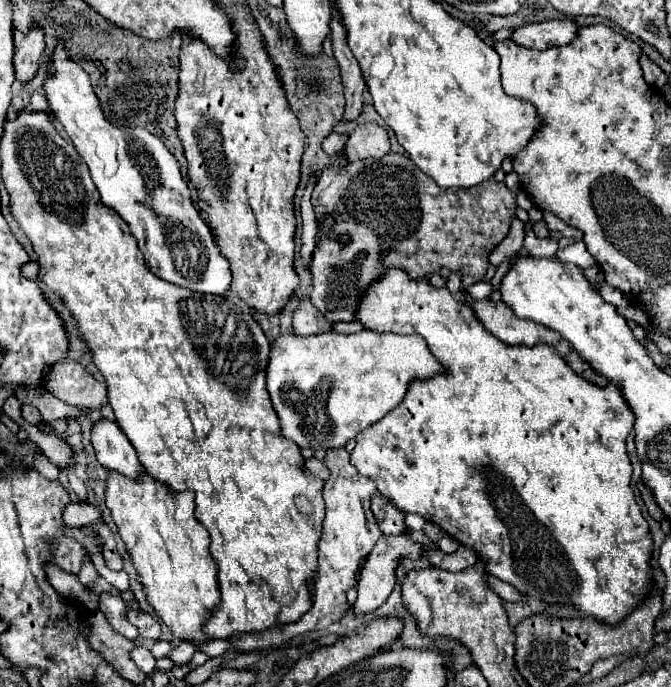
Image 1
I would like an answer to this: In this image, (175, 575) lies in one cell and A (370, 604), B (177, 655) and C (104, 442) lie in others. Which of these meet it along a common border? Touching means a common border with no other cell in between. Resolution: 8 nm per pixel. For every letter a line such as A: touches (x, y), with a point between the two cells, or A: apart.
A: apart
B: touches (187, 640)
C: touches (125, 474)

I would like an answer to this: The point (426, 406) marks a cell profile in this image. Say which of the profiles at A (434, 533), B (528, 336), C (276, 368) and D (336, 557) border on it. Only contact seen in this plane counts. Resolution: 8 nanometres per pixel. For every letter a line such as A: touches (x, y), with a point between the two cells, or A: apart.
A: touches (438, 525)
B: touches (493, 333)
C: touches (413, 378)
D: touches (361, 474)

